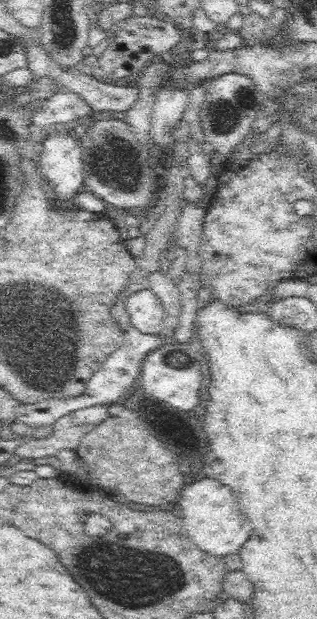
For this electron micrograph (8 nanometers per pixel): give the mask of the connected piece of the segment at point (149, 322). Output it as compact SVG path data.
M141 289L125 302L125 311L130 325L145 334L159 334L164 318L164 309L155 293Z

